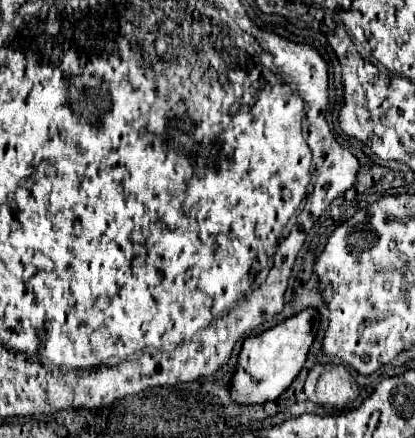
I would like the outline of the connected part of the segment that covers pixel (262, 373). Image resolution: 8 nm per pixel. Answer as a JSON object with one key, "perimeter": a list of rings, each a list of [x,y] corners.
{"perimeter":[[[305,308],[303,312],[265,330],[263,334],[245,338],[239,354],[239,366],[231,380],[231,390],[237,404],[263,404],[267,400],[275,400],[293,384],[293,380],[303,370],[307,352],[315,340],[315,314],[315,308]]]}

